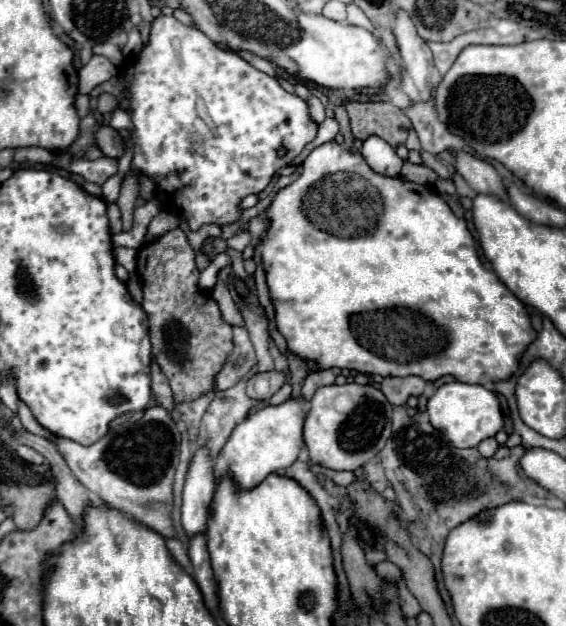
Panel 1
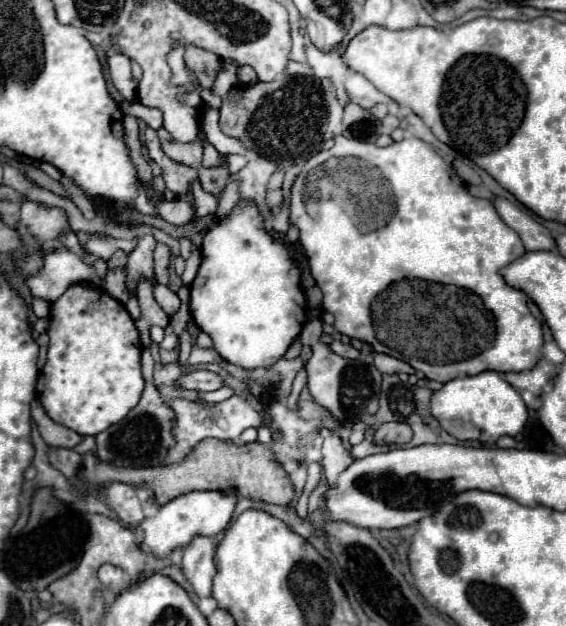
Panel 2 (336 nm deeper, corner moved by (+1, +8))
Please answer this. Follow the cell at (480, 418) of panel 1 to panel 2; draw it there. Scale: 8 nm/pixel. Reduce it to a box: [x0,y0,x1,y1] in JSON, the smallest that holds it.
[431,372,527,444]

